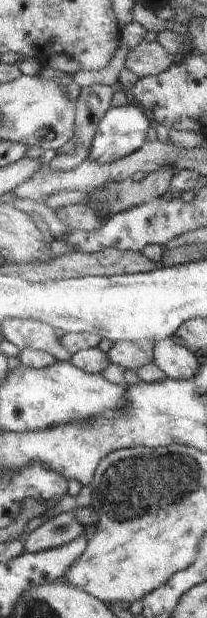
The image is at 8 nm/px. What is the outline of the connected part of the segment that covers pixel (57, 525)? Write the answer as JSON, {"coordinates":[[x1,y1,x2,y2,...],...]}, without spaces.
{"coordinates":[[63,512,46,520,40,527,24,536,26,551,43,552,56,549,60,545,76,541,82,533,84,525,76,519,72,512]]}

